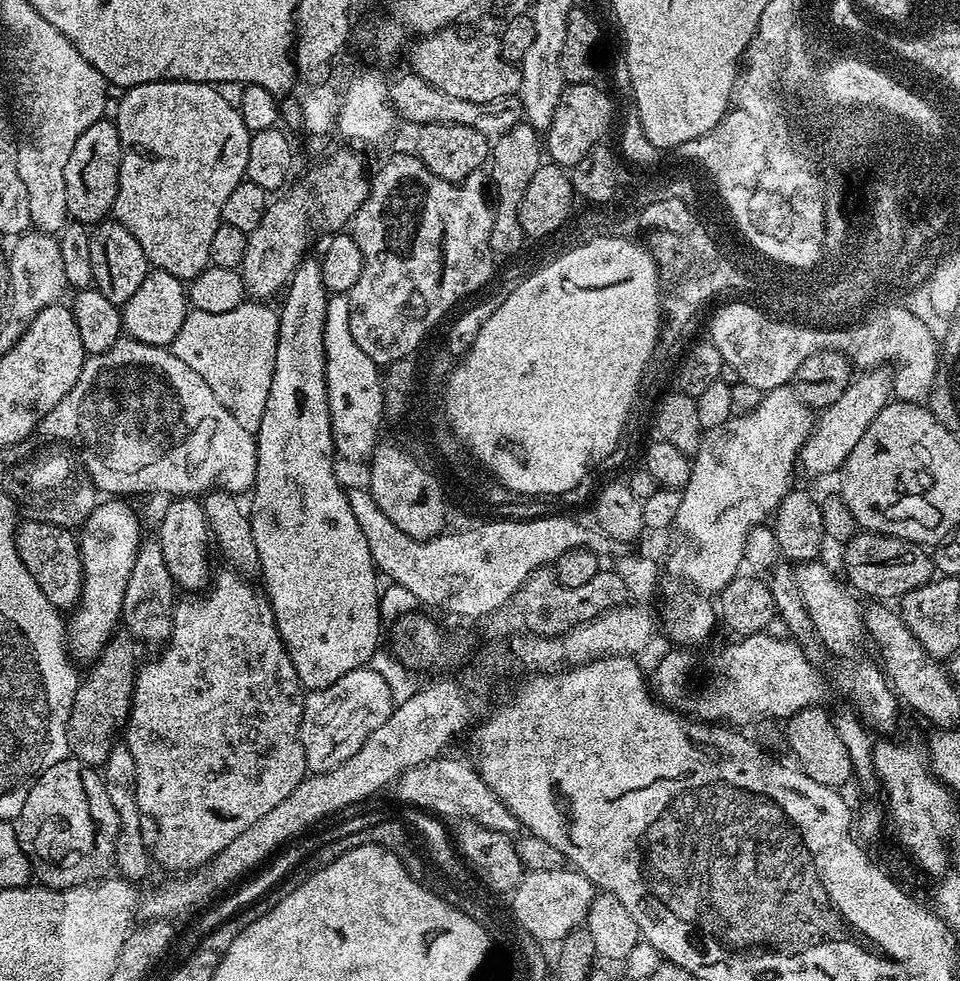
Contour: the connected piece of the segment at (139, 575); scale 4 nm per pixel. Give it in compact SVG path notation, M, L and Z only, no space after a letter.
M141 539L140 548L134 558L134 570L130 570L130 582L124 595L122 624L127 635L133 641L145 640L152 644L155 640L167 641L172 633L172 609L174 607L174 585L170 578L170 570L166 570L166 562L162 558L162 546L159 539Z

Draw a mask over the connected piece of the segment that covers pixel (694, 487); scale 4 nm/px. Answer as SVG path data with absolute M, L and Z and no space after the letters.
M785 386L763 393L754 410L734 414L722 422L722 426L714 426L703 433L700 448L692 460L690 482L686 482L680 492L682 506L678 506L675 527L680 528L689 544L672 556L674 575L681 576L700 594L718 594L738 575L745 563L749 534L775 513L784 495L793 487L792 471L797 471L800 452L813 427L813 409L801 402L795 387Z

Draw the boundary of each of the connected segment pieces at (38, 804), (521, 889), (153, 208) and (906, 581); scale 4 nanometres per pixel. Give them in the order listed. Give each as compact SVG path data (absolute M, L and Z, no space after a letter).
M69 758L50 766L32 781L14 823L18 842L43 887L70 889L95 883L113 871L118 810L106 794L101 773L91 764Z
M565 866L558 870L542 870L541 872L528 872L521 880L515 892L511 893L512 908L511 915L518 916L523 920L523 924L528 925L531 933L536 933L537 938L555 938L555 936L569 935L574 929L581 927L585 923L592 900L598 895L596 885L586 878L586 874L577 872L571 866Z
M155 80L145 84L135 84L121 96L124 97L116 108L116 116L114 115L114 123L120 135L120 177L118 178L118 194L111 215L119 224L126 226L126 230L130 230L134 238L138 238L138 246L142 246L149 265L153 269L172 274L174 278L183 282L191 282L195 276L202 274L204 268L209 267L210 241L214 239L214 230L218 230L222 222L222 206L226 206L226 198L230 198L234 186L241 184L248 175L246 162L250 162L252 133L249 132L246 122L242 122L240 109L230 106L230 102L226 102L226 98L218 95L216 87L210 84L199 84L189 80Z
M860 530L848 539L843 548L845 572L843 575L847 583L857 593L865 592L868 596L874 596L872 598L878 602L895 601L910 590L928 583L934 576L933 557L929 553L927 556L924 553L927 551L921 545L909 540Z

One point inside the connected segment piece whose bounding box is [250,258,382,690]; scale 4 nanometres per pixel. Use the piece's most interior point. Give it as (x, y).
(319, 576)

